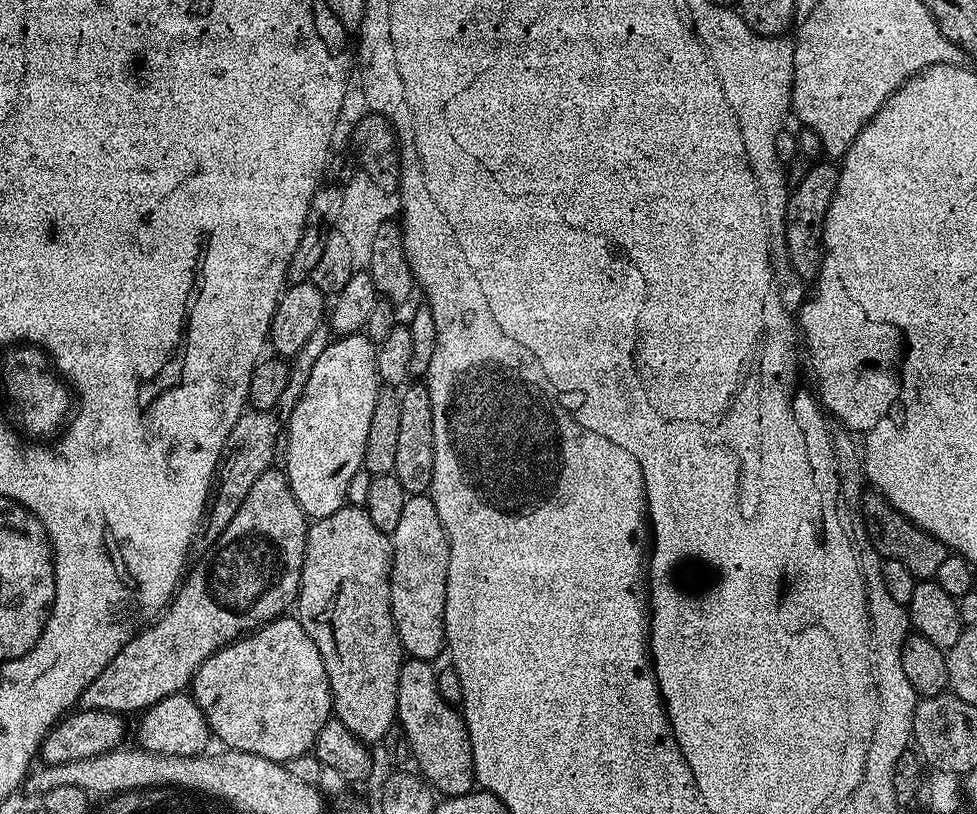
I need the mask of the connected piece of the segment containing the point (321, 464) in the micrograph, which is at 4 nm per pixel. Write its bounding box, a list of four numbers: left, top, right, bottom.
[283,334,382,520]

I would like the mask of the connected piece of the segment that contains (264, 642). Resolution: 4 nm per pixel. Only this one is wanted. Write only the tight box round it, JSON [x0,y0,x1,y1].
[190,614,333,762]

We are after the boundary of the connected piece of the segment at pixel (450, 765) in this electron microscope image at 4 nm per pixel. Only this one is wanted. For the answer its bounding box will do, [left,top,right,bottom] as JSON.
[396,658,477,798]

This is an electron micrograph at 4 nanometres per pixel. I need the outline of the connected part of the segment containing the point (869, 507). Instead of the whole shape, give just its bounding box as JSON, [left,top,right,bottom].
[860,490,950,578]

